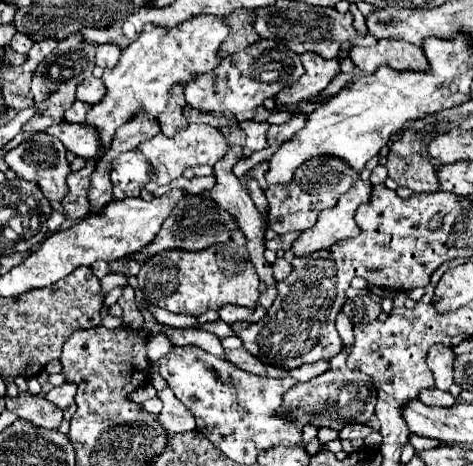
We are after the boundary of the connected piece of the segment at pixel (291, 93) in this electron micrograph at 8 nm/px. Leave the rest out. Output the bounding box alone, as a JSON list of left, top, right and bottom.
[276,53,340,105]

